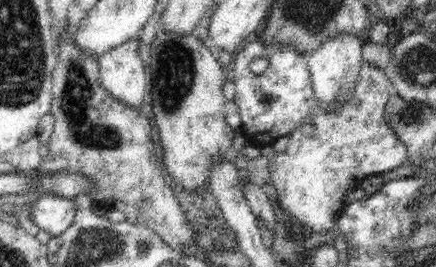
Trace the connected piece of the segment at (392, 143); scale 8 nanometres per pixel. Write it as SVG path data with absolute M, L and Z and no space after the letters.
M362 61L358 78L360 81L356 83L352 99L344 107L337 109L335 103L332 103L328 109L321 105L314 105L302 123L291 131L286 150L277 152L274 157L269 158L269 179L276 188L276 198L280 209L283 209L290 217L294 217L296 219L294 223L300 223L300 227L304 229L308 227L312 233L332 233L339 211L346 203L344 195L348 190L360 187L361 181L371 175L396 169L407 160L406 145L398 140L396 133L384 117L384 108L391 96L391 81L384 70L364 61Z

